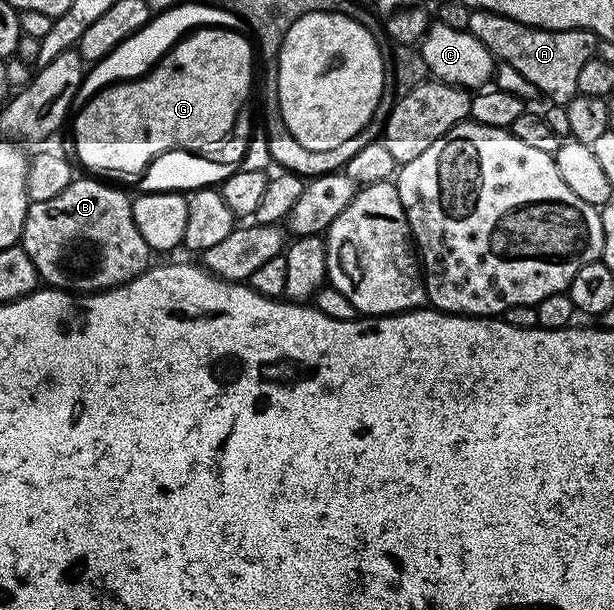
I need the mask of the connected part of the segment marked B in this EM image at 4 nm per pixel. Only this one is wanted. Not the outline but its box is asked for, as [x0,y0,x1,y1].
[20,175,152,295]

